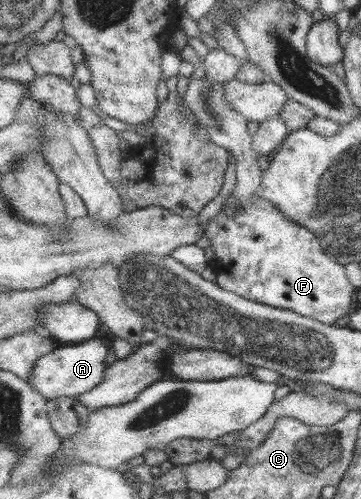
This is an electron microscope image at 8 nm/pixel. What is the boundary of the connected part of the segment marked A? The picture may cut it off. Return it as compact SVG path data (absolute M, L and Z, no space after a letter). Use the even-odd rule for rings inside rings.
M93 338L70 345L71 347L57 347L53 353L44 355L36 363L29 383L48 400L58 397L78 398L105 381L108 368L107 357L109 357L107 343L103 339Z

